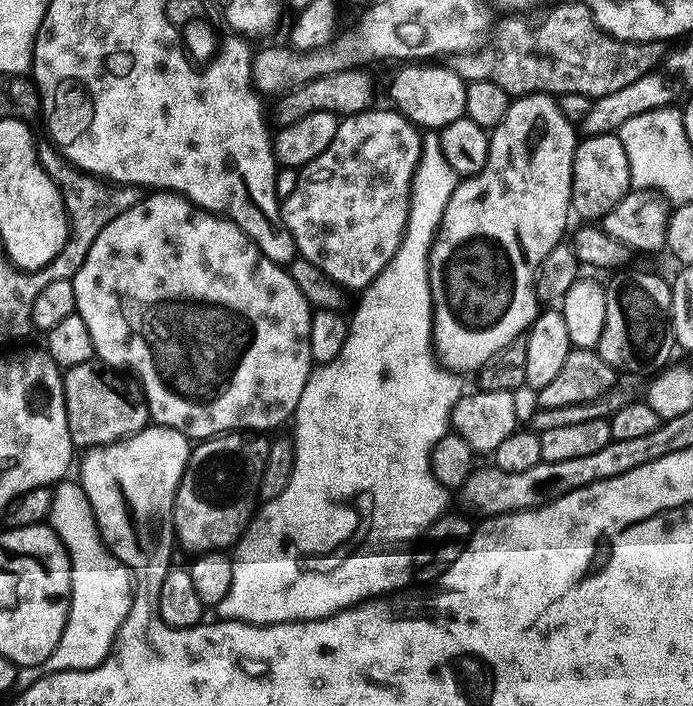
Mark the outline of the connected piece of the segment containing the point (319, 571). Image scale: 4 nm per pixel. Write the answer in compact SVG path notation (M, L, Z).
M428 130L423 133L420 145L420 160L416 163L416 172L412 176L412 190L408 202L408 221L404 227L404 237L400 240L398 250L394 258L374 278L367 288L363 289L360 305L356 313L350 316L348 325L348 337L342 346L340 353L329 362L313 367L308 375L306 386L302 390L302 398L298 402L294 413L294 425L296 424L296 436L294 435L294 459L292 462L292 477L290 482L279 492L277 496L265 499L259 505L258 511L245 528L234 548L234 582L230 582L230 594L222 598L218 606L218 612L224 620L241 620L243 624L258 624L267 626L270 624L291 624L298 620L321 620L327 616L333 616L335 612L342 612L345 608L354 608L357 604L373 598L384 598L389 594L399 593L408 584L408 579L413 579L412 571L413 553L408 552L408 543L419 541L426 529L445 515L448 504L449 489L442 487L434 478L430 470L430 450L438 438L442 438L449 431L452 407L461 398L461 377L453 372L445 370L434 359L432 346L432 295L430 294L430 282L428 281L428 255L432 252L432 242L436 229L440 227L440 219L454 194L458 183L458 177L446 162L442 154L439 135L435 131Z

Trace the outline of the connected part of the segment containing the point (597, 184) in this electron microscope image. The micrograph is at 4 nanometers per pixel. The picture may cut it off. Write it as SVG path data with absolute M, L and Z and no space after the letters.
M619 135L589 136L576 146L572 163L571 211L581 216L581 221L596 222L607 214L630 191L630 170L626 150Z

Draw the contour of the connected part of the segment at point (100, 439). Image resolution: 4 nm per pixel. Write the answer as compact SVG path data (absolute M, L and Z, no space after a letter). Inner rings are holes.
M103 362L74 366L63 373L66 422L77 449L87 450L97 444L112 444L149 427L148 401L144 398L143 387L120 376L123 375L117 369Z

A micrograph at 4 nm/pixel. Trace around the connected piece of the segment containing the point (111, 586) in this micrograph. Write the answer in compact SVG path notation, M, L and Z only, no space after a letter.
M65 478L52 488L50 514L46 521L48 527L56 531L56 536L68 551L72 563L72 603L68 605L68 621L62 630L62 638L58 646L39 666L20 668L16 674L16 688L23 690L38 682L50 672L83 672L85 668L97 668L112 650L118 630L126 618L132 605L132 573L111 550L104 545L100 537L100 527L96 525L96 515L90 506L90 498L86 498L86 490L72 478Z

